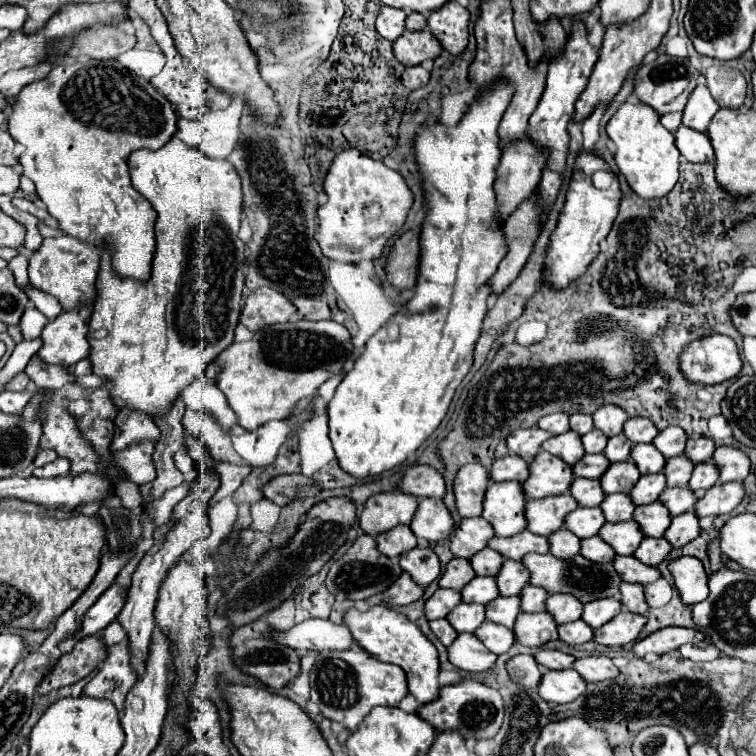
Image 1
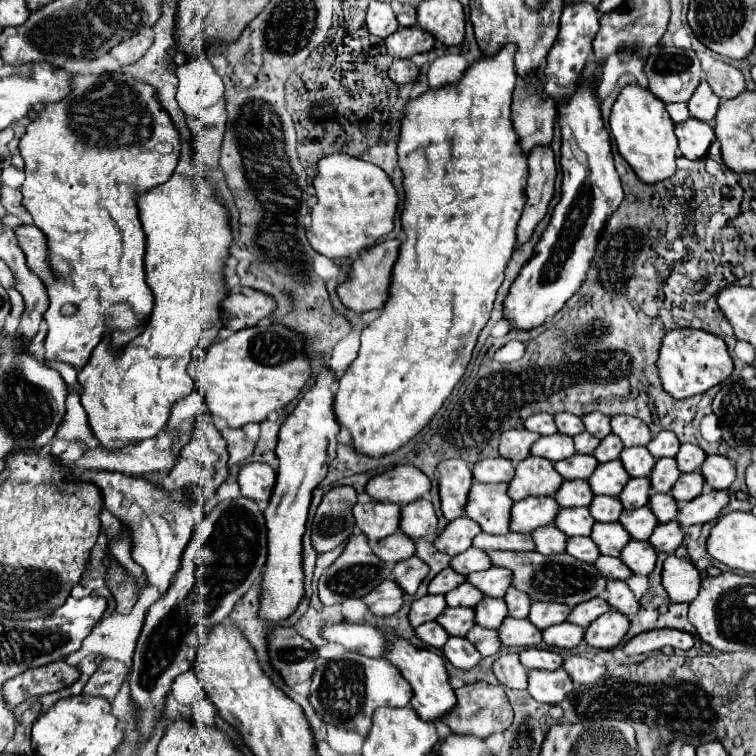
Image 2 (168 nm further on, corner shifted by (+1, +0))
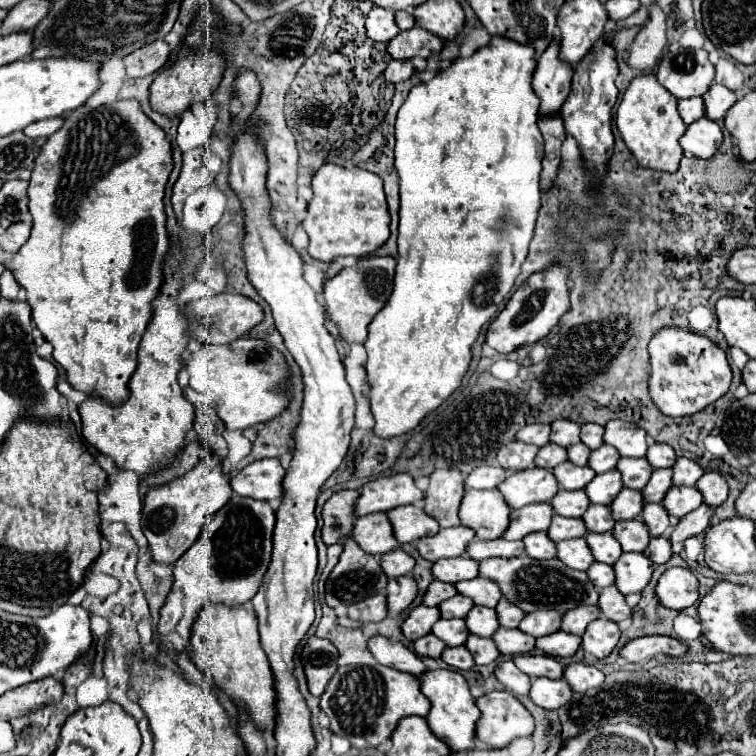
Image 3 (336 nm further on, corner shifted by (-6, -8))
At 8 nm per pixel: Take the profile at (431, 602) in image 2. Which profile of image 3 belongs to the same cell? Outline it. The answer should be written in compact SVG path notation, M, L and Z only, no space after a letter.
M416 606L410 610L408 618L402 624L402 632L408 640L418 640L420 636L430 634L432 626L438 622L440 612L438 608L428 608L428 606Z

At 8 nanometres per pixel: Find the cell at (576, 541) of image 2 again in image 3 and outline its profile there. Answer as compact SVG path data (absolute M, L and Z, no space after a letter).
M584 538L562 540L556 544L556 548L558 548L558 560L562 560L568 568L586 570L594 562L594 556Z

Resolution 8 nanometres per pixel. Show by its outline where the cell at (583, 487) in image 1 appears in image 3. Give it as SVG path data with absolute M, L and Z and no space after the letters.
M560 490L552 500L552 508L560 516L576 516L578 518L578 516L582 516L582 512L586 512L588 506L590 506L590 500L584 490L574 490L574 492Z

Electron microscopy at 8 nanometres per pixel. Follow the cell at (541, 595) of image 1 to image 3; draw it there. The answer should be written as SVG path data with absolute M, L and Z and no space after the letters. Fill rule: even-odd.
M504 598L498 602L496 612L498 612L498 618L500 618L500 626L506 626L506 628L518 628L518 624L522 622L522 618L526 616L522 612L522 608L518 608L516 604L510 604ZM502 622L506 622L506 624L502 624Z

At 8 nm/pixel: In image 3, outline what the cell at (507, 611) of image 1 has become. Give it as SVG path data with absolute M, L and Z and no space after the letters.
M474 606L466 616L466 626L468 626L470 634L492 636L498 630L500 624L498 624L498 616L496 616L494 608Z

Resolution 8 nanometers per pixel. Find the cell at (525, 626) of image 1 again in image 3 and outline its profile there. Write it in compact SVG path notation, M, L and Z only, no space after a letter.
M498 628L492 636L492 640L496 642L498 650L502 654L510 654L510 656L518 656L518 654L528 654L536 648L536 638L534 636L526 636L522 630L512 630L512 628Z

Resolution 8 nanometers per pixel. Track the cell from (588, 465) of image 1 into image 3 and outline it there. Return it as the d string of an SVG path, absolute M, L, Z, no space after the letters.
M570 462L560 464L558 468L554 468L554 476L560 484L560 488L564 490L578 490L578 488L586 488L586 486L574 486L574 482L588 482L594 480L594 470L590 466L576 466Z

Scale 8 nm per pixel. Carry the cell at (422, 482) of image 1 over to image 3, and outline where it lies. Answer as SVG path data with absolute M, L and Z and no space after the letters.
M392 474L376 478L360 490L360 498L356 500L356 516L364 516L370 512L388 512L398 506L418 504L422 502L424 492L416 488L414 478L410 474Z

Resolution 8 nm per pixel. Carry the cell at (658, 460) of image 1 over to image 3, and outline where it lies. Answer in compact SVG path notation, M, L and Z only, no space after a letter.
M620 458L616 468L622 472L624 486L634 490L642 490L652 476L652 468L646 458Z

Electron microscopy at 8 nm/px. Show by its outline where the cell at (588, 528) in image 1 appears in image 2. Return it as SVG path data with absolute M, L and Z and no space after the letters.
M561 508L553 520L565 536L589 536L593 522L587 508Z

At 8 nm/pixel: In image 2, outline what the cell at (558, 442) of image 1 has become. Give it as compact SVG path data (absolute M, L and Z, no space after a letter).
M551 434L551 436L541 436L533 446L531 446L531 456L543 456L547 460L559 462L565 460L567 456L573 456L573 438L563 436L563 434Z

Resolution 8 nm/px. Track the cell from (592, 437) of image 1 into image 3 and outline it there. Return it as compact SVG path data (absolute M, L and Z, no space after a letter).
M574 444L572 448L568 448L568 460L576 466L586 466L588 458L590 458L590 448L586 448L586 444Z

